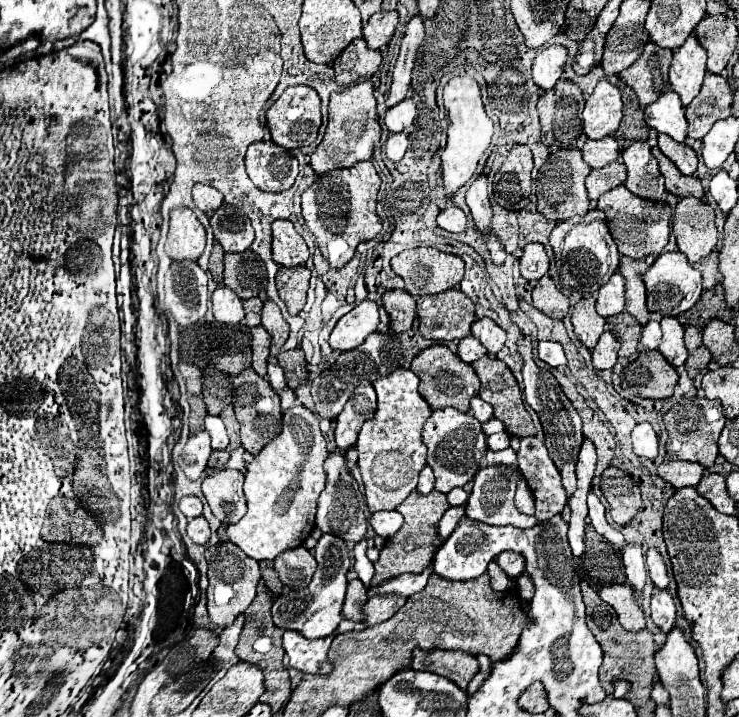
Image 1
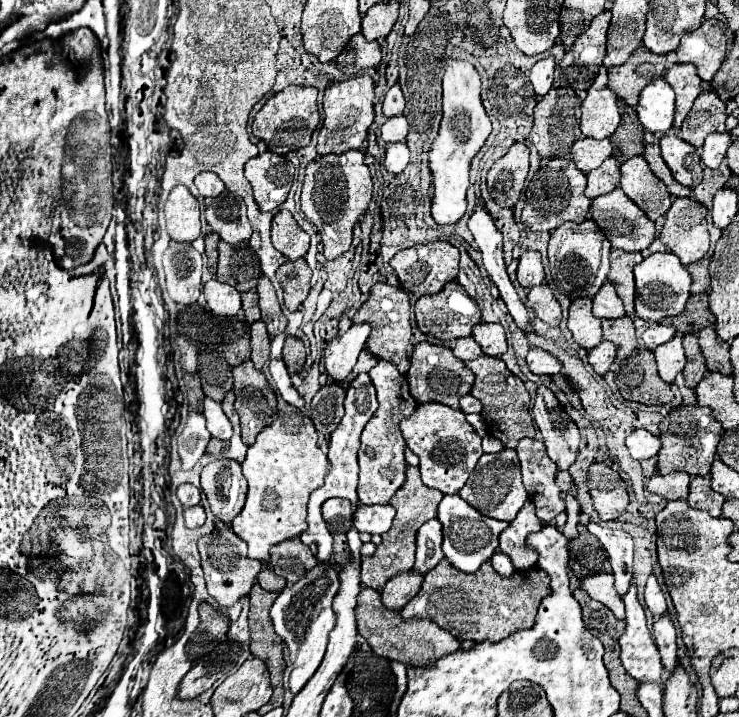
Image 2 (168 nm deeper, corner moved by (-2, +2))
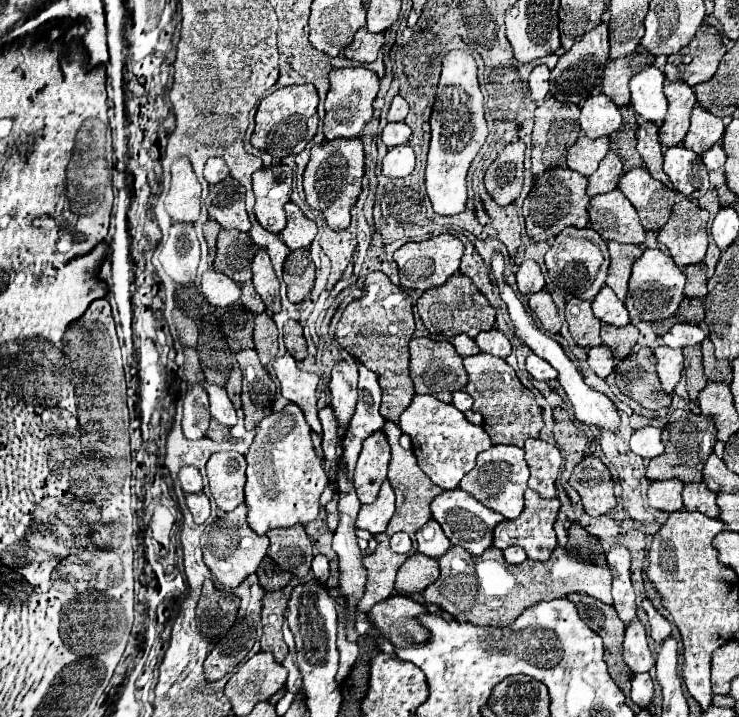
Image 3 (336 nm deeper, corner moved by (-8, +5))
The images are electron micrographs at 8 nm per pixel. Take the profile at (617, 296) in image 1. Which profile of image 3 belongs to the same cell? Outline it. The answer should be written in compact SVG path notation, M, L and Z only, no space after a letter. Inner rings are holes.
M603 286L597 298L593 300L593 314L605 324L613 326L629 324L629 312L625 304L613 294L613 290L609 290L609 286Z

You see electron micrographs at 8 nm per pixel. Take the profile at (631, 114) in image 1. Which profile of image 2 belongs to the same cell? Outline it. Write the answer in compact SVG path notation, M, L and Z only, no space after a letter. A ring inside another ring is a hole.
M619 101L619 111L623 121L619 123L619 129L609 137L613 143L613 157L619 161L619 165L635 155L643 155L643 125L639 125L639 119L635 115L635 109Z

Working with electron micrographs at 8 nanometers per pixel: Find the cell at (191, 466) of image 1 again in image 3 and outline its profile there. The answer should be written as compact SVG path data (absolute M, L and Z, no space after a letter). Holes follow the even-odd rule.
M189 386L183 404L183 434L187 440L201 440L209 430L209 400L203 386Z

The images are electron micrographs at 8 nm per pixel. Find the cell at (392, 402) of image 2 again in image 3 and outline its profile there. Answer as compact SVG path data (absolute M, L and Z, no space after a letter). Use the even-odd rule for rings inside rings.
M383 430L373 432L359 454L355 468L355 490L363 504L373 504L377 500L381 484L387 480L387 470L391 462L391 448Z

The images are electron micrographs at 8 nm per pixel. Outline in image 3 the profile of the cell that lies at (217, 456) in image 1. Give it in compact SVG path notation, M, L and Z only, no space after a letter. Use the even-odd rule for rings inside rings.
M211 422L209 426L209 434L207 434L211 440L215 442L221 442L221 440L229 440L229 428L227 426L221 426L219 422Z

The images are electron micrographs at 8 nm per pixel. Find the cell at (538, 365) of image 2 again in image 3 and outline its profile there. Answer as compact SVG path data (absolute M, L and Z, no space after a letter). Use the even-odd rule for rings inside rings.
M533 352L527 356L527 372L535 380L545 380L545 382L557 378L557 370L553 370L553 366L549 366L549 362L545 362L543 358L539 358Z

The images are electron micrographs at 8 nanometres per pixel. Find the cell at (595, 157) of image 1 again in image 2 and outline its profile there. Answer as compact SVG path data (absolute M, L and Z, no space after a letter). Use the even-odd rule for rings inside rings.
M579 139L571 147L571 159L575 167L579 167L583 173L589 173L597 169L599 163L603 163L611 155L613 147L609 139Z

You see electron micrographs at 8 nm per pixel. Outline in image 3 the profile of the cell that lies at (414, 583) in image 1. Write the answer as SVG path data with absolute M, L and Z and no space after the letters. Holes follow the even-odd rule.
M431 518L419 532L417 532L417 544L419 544L419 552L429 556L429 558L441 558L449 548L451 542L449 538L443 534L441 526L435 522L435 518Z

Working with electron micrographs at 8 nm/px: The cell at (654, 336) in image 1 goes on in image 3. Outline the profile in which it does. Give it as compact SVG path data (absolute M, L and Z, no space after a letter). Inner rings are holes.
M675 324L661 338L663 338L663 344L669 348L683 348L683 346L701 344L705 338L705 332L695 324Z

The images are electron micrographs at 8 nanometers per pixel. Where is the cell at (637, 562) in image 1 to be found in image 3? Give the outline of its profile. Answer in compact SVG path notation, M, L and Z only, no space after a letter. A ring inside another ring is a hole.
M635 618L625 630L623 660L631 672L649 672L655 666L655 654L649 648L649 636L639 618Z

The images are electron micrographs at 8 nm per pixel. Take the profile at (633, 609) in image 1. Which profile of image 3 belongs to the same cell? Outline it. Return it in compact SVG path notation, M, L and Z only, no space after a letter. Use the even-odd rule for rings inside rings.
M453 546L439 558L441 576L427 586L423 598L441 610L453 614L457 622L471 622L473 626L509 626L523 614L523 610L553 598L563 598L571 592L589 594L605 604L613 604L611 572L607 566L577 562L561 546L557 546L547 562L525 560L517 566L505 562L503 552L491 546L481 558L469 556L461 546Z

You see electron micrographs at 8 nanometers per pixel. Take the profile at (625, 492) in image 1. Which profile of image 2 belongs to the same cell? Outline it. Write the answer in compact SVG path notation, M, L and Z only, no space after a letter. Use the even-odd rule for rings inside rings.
M593 463L587 473L587 489L593 499L593 509L597 511L601 521L617 519L625 507L629 505L627 485L605 463Z

